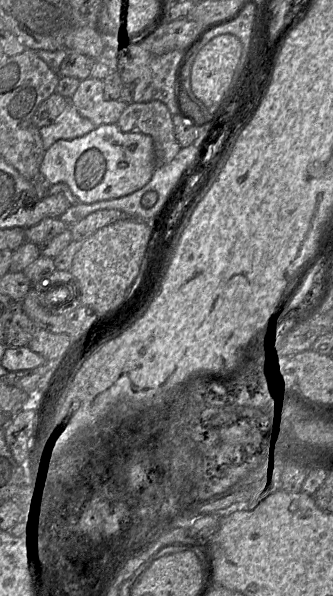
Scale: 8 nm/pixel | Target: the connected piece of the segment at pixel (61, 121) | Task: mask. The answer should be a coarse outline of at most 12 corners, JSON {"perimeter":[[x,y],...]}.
{"perimeter":[[69,100],[50,125],[39,128],[44,149],[82,137],[95,127]]}

